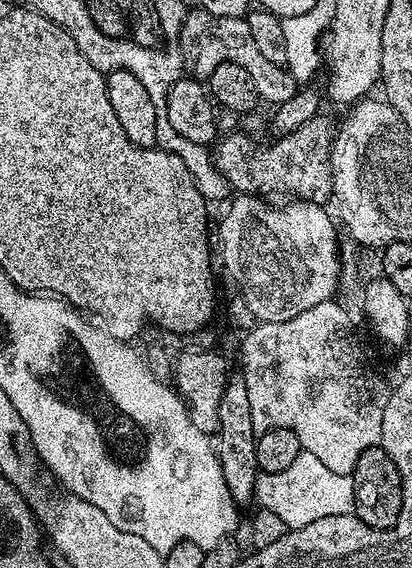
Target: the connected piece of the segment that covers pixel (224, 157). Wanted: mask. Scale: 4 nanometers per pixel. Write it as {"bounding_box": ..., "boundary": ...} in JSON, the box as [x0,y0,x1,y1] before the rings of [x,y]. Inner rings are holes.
{"bounding_box":[211,119,335,204],"boundary":[[[309,119],[299,129],[274,138],[274,143],[266,147],[249,135],[222,134],[211,151],[217,172],[237,193],[273,197],[269,195],[285,190],[297,201],[328,204],[333,193],[333,170],[329,158],[335,131],[332,126],[325,127],[323,119]]]}

